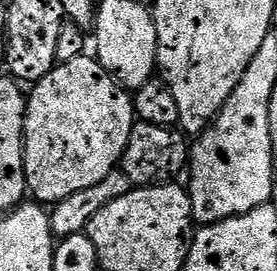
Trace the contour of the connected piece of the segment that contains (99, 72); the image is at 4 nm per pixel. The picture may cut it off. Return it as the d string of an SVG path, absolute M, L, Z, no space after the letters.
M95 57L59 63L31 90L24 111L24 171L35 201L55 204L66 200L119 167L137 121L136 107L133 95Z

